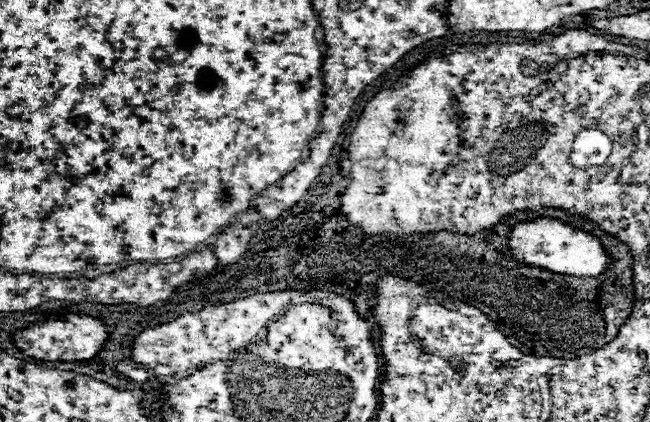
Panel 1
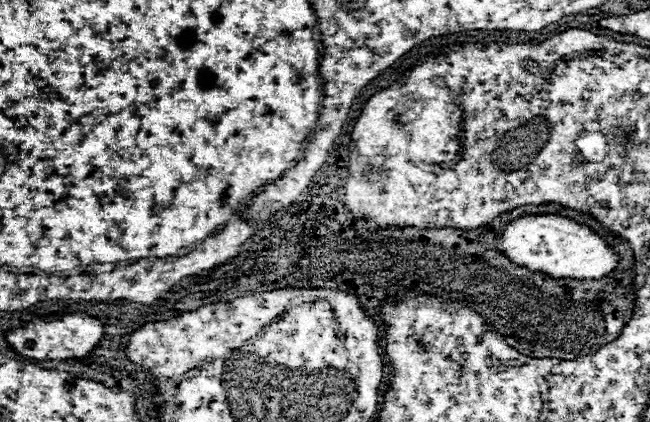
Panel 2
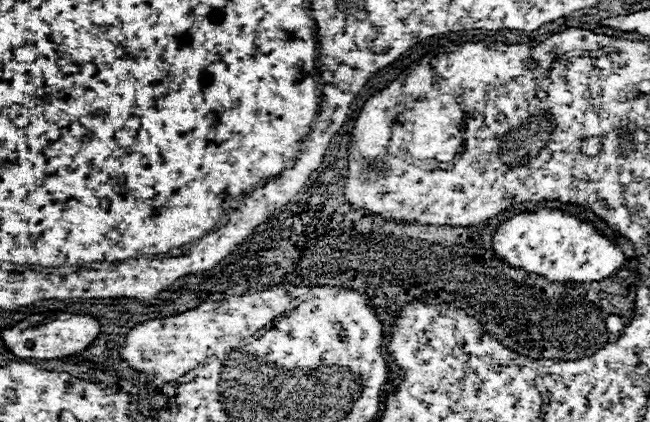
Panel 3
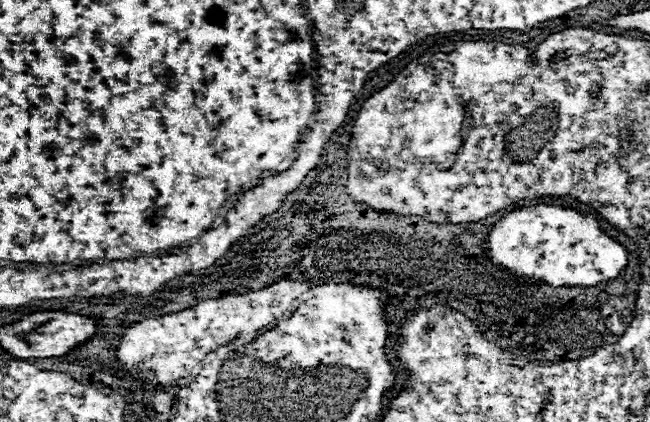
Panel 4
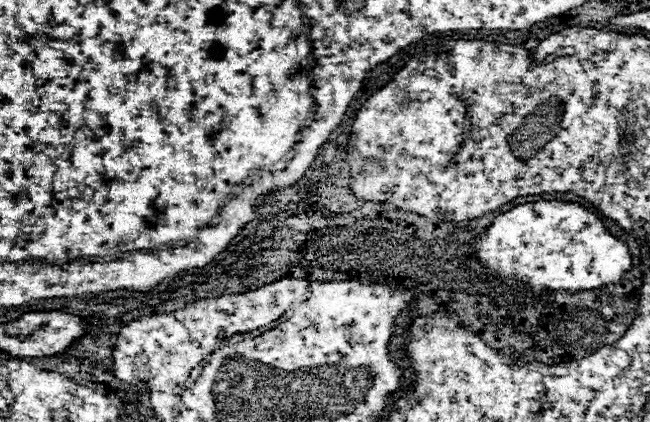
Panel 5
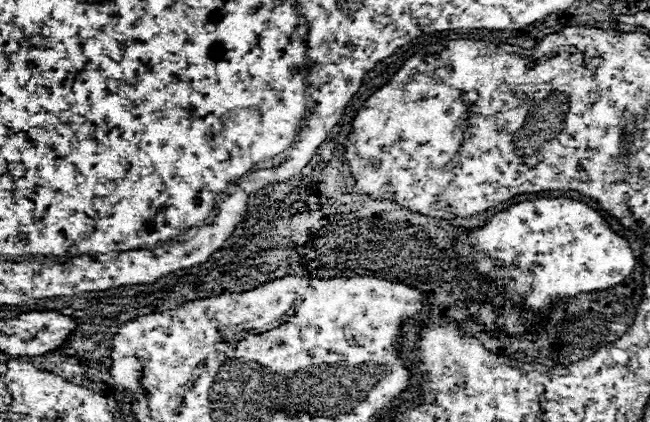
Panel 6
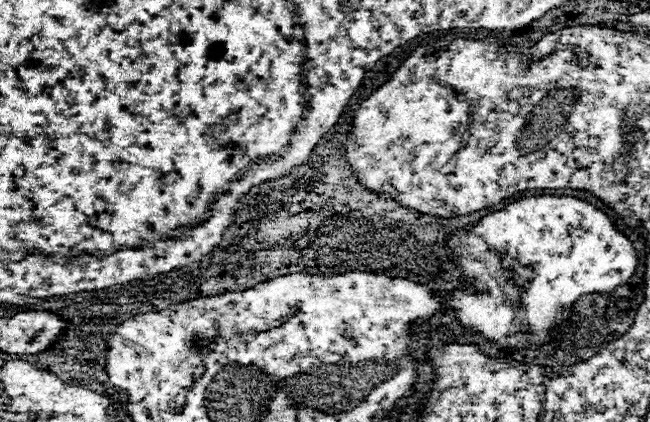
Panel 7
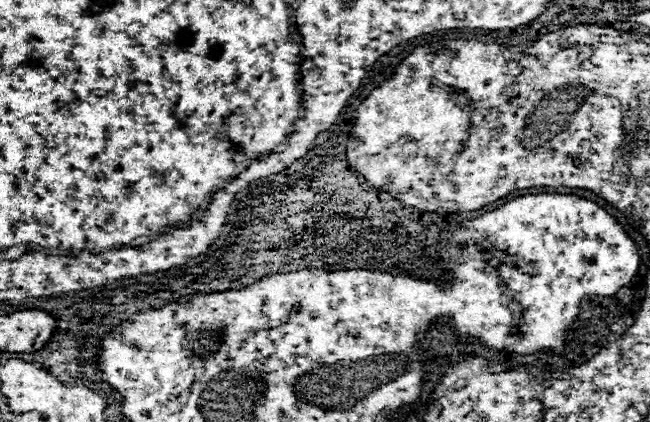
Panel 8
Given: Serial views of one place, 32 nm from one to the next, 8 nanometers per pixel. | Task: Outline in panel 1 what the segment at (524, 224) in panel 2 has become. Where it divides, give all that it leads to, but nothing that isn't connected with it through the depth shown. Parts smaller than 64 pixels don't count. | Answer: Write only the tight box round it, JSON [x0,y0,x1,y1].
[510,220,612,276]

